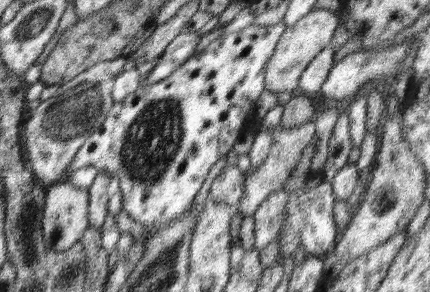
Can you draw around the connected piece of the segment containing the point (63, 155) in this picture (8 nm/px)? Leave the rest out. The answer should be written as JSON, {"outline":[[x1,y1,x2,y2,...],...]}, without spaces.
{"outline":[[123,56,94,64,88,70,78,74,73,80,60,85,59,90,52,98,40,102,40,106,30,112,31,116,27,119,26,128,24,128,24,148,26,148,28,164,38,183,50,187,54,182,61,182,64,179,67,166,74,158,74,155,82,148,82,144,100,128,101,122,104,122,108,112,112,109,114,105,114,100,111,96,113,85,116,76,124,70,126,64,128,64,127,57]]}

